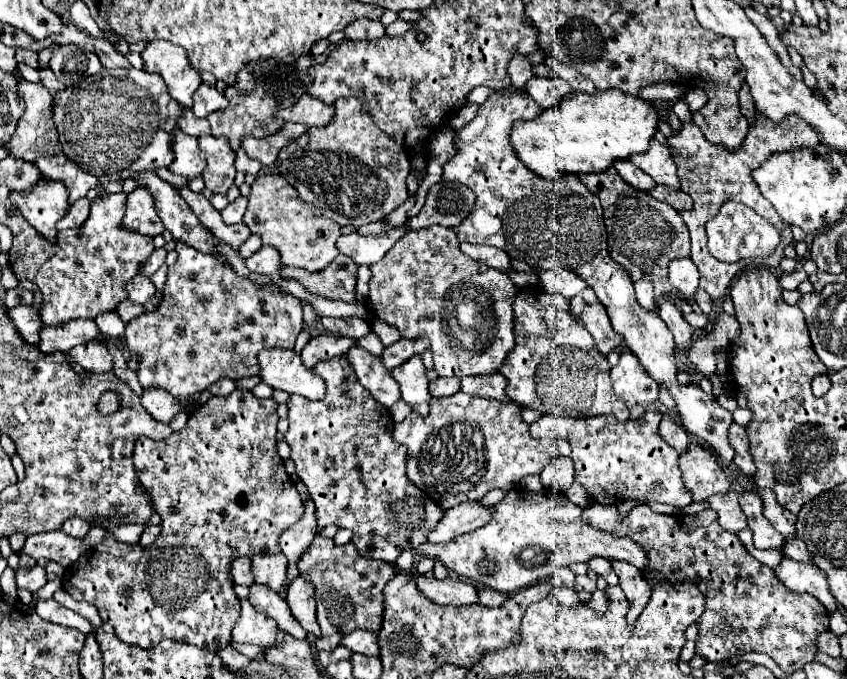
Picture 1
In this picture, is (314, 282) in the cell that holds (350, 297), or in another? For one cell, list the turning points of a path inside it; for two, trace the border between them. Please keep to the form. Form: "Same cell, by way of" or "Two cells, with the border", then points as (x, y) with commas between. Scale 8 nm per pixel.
Same cell, by way of (332, 294)

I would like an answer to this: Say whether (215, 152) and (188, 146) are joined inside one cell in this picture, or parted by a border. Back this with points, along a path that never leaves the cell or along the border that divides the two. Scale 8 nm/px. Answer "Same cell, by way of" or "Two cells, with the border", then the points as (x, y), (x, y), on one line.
Two cells, with the border (197, 138), (200, 149), (202, 149), (202, 151), (205, 153), (207, 159), (206, 168), (202, 171), (201, 176)

